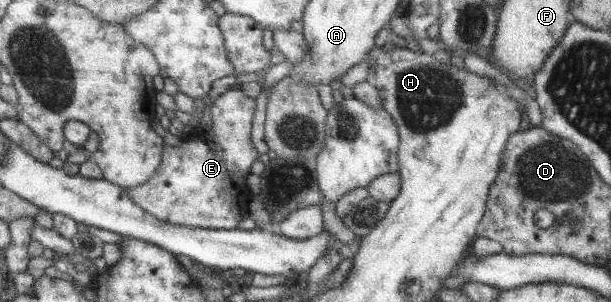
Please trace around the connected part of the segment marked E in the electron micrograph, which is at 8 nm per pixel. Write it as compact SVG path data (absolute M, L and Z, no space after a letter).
M238 87L220 94L211 107L213 135L205 135L198 129L196 138L185 137L181 146L166 144L158 173L149 182L129 188L128 194L138 206L170 224L215 230L239 228L241 219L248 216L249 198L253 195L247 186L247 176L251 174L253 162L259 160L259 149L254 145L252 135L257 109L257 97L246 96Z

